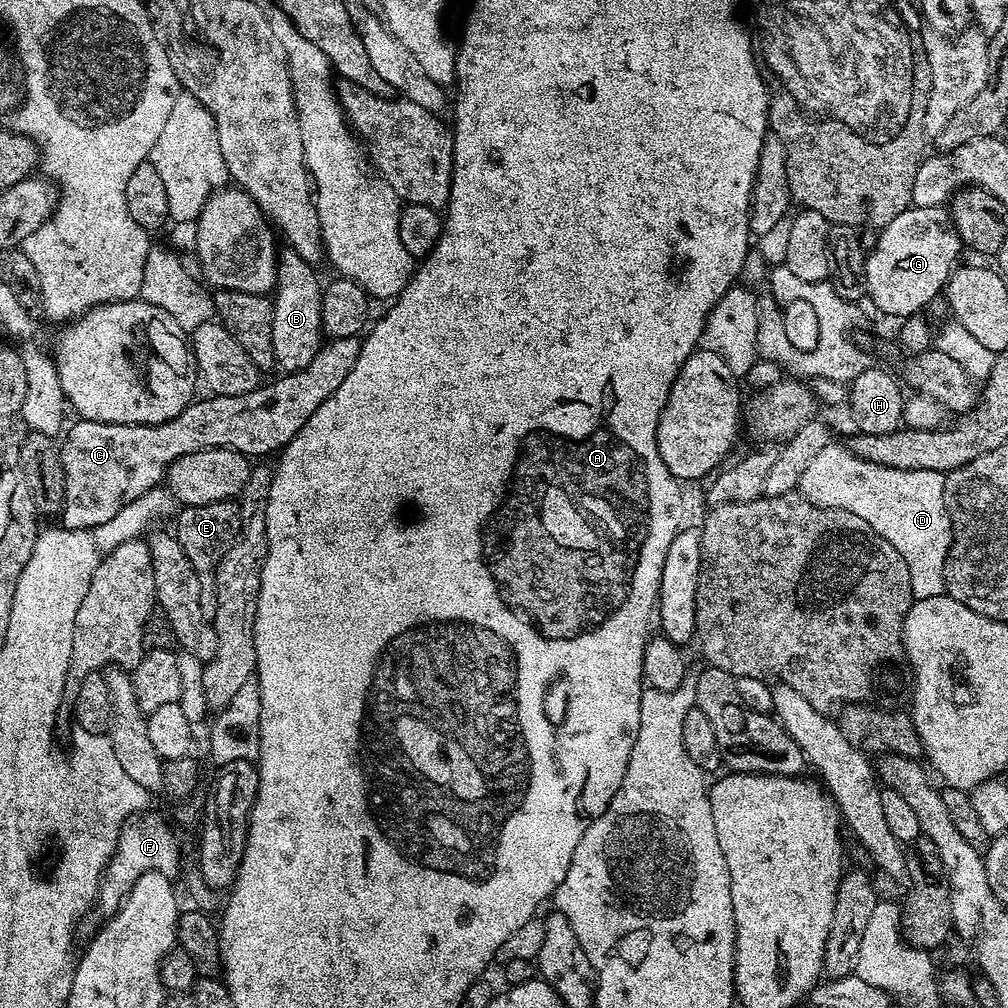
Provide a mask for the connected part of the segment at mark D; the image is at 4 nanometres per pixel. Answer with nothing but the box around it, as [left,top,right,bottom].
[798,442,952,600]

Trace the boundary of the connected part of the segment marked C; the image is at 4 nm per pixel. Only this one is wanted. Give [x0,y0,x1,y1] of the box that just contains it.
[59,336,362,530]

